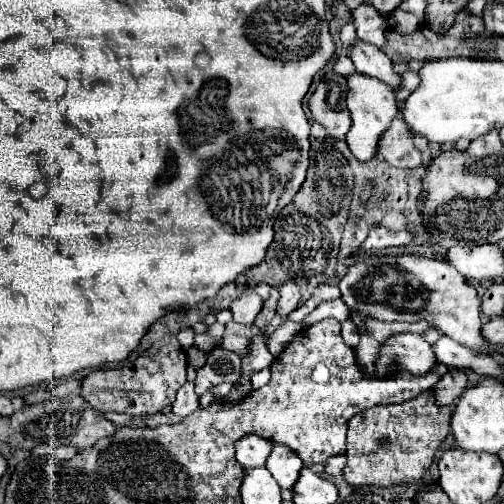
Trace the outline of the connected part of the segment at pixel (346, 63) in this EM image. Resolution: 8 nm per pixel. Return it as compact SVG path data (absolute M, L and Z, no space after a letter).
M341 55L339 59L337 59L337 63L335 63L335 73L339 73L339 75L343 75L343 77L349 77L351 73L355 73L355 65L353 65L353 61L347 57L347 55Z

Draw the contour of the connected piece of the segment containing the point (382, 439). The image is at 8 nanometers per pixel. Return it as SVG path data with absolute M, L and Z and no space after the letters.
M423 393L407 403L391 407L371 407L349 419L347 467L343 477L349 485L393 487L419 483L435 459L437 449L449 435L451 407L437 407L435 397Z

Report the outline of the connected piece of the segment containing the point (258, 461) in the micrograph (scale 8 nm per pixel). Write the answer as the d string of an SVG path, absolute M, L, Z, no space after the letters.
M247 435L237 443L237 461L245 469L265 467L265 461L271 455L271 449L273 449L271 441L261 439L257 435Z

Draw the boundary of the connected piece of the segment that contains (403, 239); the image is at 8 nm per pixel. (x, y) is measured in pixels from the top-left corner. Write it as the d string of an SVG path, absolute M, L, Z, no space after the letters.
M373 227L369 237L361 243L361 251L381 251L385 247L405 247L413 241L409 231L393 231L387 227Z

